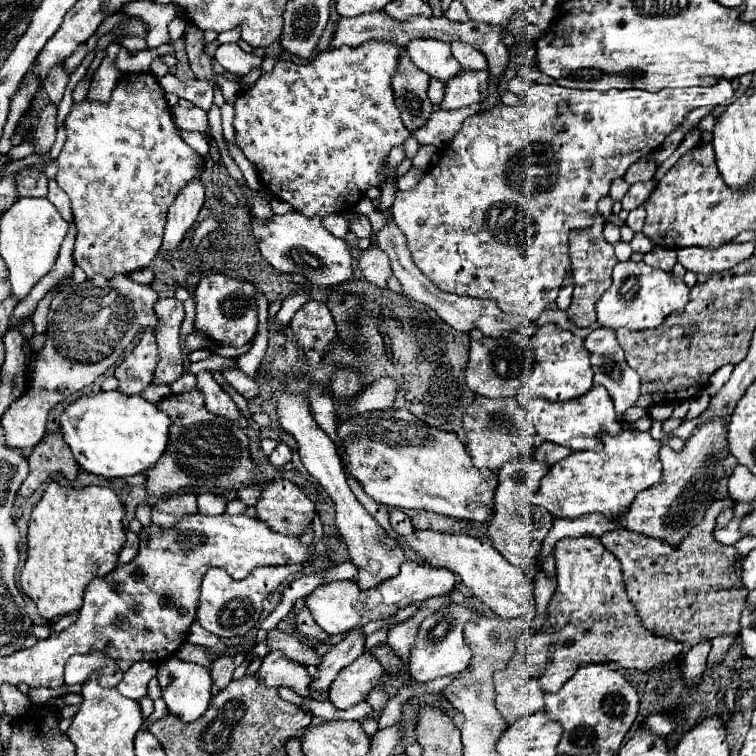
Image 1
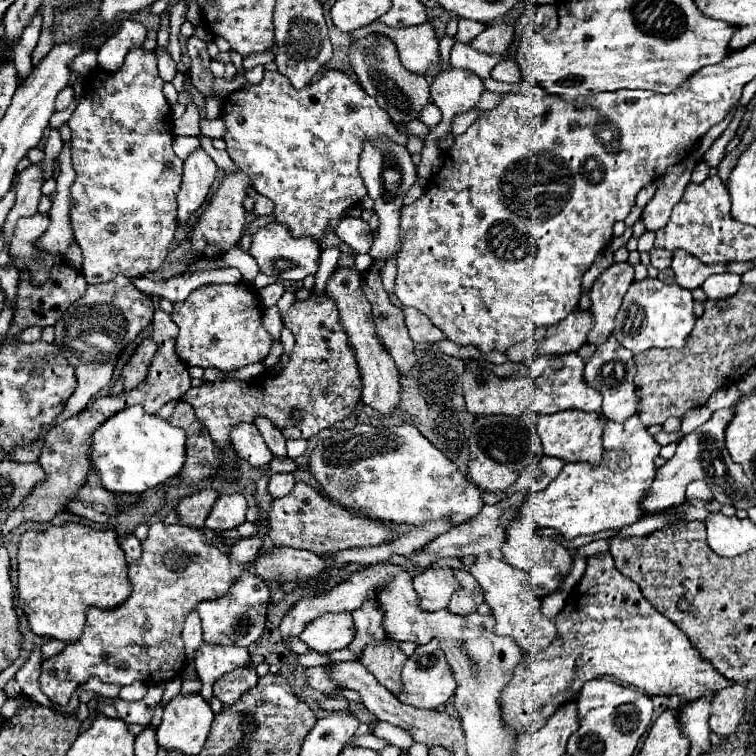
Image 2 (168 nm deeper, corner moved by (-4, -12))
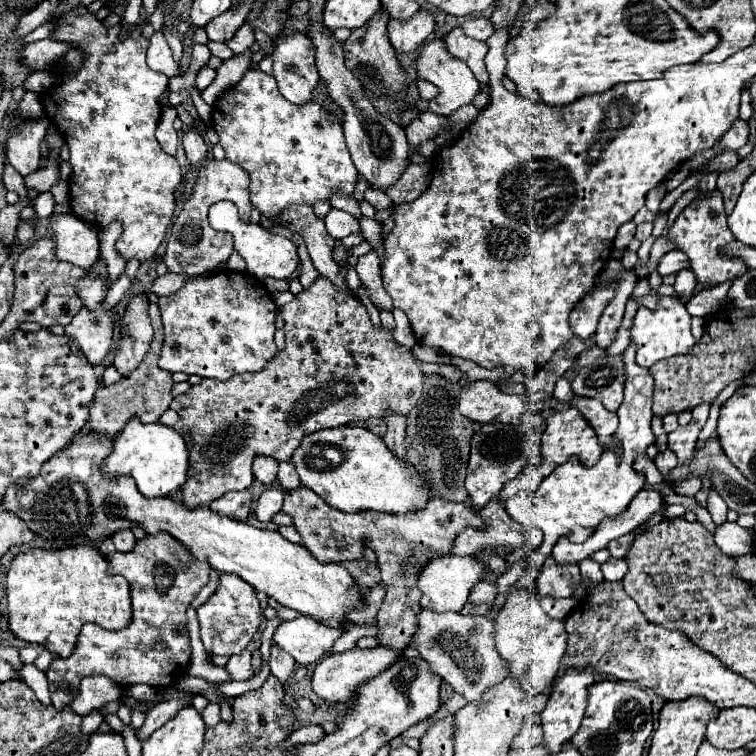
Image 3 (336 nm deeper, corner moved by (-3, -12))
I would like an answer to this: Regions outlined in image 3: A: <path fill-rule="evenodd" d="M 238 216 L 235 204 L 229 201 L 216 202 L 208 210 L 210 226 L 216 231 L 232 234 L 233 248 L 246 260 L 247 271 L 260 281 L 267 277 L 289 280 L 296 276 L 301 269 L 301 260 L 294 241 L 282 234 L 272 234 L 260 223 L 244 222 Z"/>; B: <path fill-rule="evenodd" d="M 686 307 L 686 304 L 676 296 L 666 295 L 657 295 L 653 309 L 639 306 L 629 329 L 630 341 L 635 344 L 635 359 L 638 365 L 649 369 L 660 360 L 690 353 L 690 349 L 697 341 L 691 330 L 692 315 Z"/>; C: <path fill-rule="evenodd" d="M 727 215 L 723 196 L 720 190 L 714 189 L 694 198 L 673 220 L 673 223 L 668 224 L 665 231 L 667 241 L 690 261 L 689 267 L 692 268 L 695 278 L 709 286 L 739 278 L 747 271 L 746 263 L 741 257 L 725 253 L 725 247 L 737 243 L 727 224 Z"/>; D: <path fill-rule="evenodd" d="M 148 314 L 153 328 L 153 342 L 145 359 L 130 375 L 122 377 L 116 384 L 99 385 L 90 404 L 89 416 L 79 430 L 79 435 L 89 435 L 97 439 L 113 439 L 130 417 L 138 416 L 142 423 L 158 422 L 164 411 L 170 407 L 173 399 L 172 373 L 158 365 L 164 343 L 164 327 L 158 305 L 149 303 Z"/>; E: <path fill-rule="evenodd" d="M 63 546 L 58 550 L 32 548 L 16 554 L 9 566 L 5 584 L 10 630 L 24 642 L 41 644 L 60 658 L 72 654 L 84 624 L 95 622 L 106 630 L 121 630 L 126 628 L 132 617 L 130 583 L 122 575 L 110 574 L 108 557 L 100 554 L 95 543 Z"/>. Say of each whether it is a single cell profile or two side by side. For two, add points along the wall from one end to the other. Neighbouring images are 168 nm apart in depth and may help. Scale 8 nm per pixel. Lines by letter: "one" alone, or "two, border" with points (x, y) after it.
A: one
B: one
C: one
D: one
E: one

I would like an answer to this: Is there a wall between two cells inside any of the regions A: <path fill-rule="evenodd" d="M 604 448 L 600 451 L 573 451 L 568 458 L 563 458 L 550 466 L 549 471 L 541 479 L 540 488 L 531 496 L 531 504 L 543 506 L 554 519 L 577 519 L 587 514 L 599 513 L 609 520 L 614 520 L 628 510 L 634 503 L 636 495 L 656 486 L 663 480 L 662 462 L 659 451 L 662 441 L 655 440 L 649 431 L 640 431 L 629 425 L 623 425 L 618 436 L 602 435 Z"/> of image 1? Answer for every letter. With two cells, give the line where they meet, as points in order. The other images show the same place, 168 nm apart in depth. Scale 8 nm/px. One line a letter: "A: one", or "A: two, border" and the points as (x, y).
A: one

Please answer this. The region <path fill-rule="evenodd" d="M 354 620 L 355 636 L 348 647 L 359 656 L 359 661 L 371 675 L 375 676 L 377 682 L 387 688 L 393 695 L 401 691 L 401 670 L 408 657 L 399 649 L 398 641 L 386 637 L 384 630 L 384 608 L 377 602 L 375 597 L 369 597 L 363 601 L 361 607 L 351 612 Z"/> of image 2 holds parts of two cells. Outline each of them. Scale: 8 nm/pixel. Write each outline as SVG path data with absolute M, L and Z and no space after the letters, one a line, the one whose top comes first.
M369 597L351 614L354 620L355 636L348 648L360 656L368 644L385 639L384 608L375 597Z
M389 637L368 644L359 656L360 663L393 695L401 691L401 670L407 659L398 641Z

